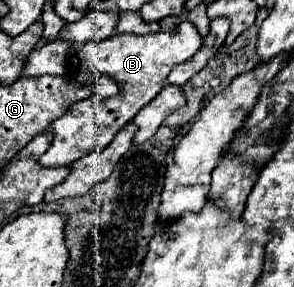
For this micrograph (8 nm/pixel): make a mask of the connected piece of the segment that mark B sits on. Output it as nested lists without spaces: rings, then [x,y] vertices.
[[[182,22],[174,32],[158,32],[148,36],[136,34],[114,34],[106,40],[92,40],[86,44],[76,44],[72,50],[72,74],[80,84],[92,84],[98,76],[106,74],[116,80],[118,94],[106,100],[82,100],[68,108],[68,112],[50,124],[52,144],[40,156],[40,164],[46,168],[68,166],[74,160],[102,150],[110,144],[120,128],[124,128],[136,114],[142,110],[162,88],[178,62],[190,60],[198,48],[202,46],[202,38],[192,22]]]

